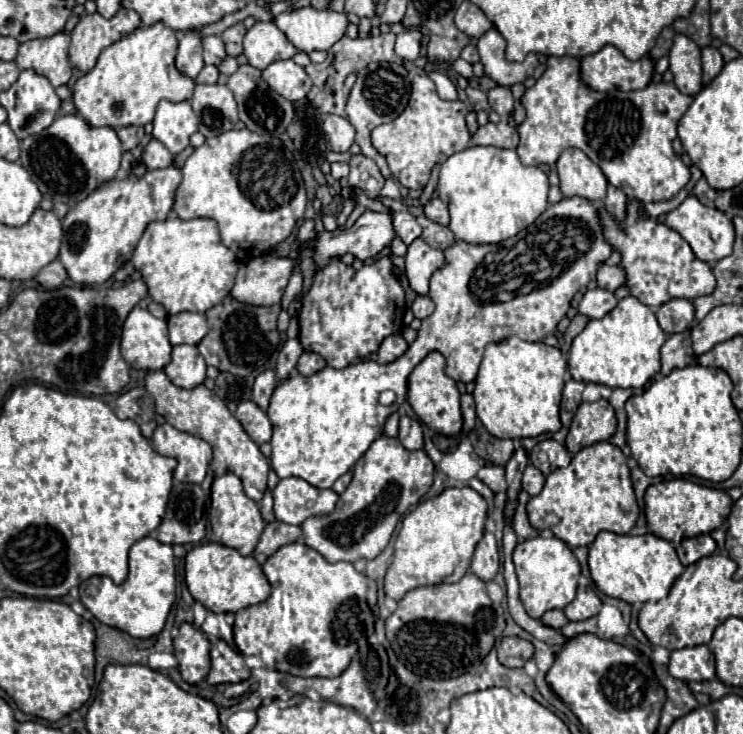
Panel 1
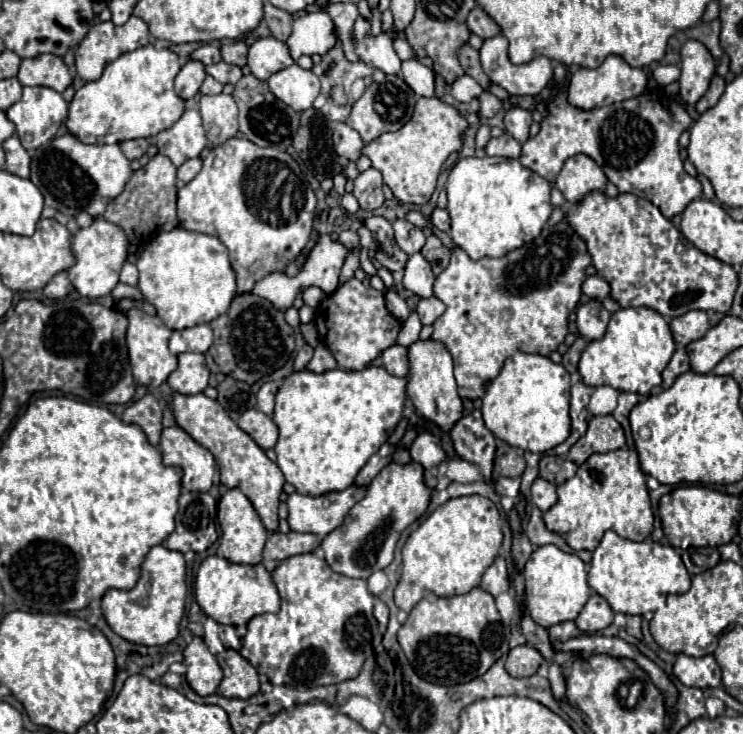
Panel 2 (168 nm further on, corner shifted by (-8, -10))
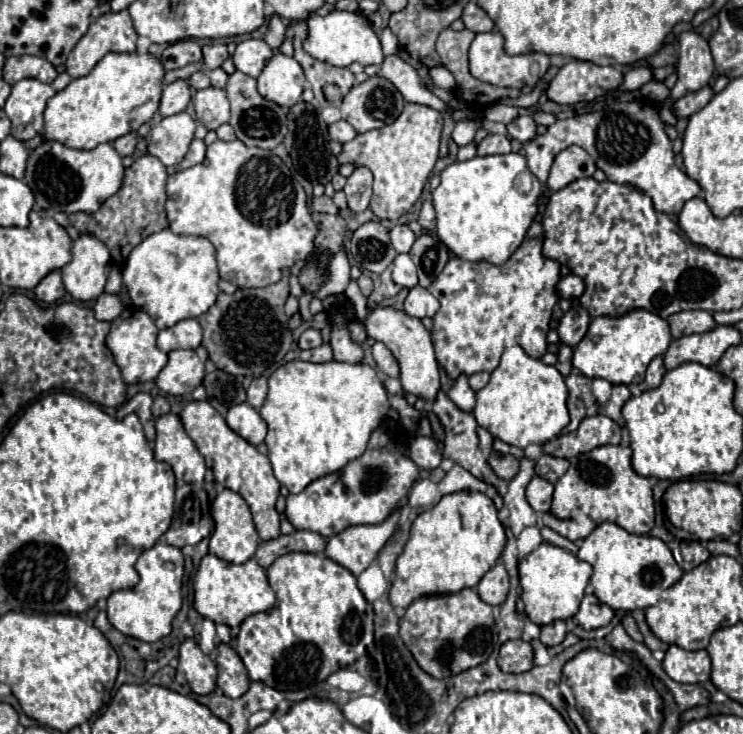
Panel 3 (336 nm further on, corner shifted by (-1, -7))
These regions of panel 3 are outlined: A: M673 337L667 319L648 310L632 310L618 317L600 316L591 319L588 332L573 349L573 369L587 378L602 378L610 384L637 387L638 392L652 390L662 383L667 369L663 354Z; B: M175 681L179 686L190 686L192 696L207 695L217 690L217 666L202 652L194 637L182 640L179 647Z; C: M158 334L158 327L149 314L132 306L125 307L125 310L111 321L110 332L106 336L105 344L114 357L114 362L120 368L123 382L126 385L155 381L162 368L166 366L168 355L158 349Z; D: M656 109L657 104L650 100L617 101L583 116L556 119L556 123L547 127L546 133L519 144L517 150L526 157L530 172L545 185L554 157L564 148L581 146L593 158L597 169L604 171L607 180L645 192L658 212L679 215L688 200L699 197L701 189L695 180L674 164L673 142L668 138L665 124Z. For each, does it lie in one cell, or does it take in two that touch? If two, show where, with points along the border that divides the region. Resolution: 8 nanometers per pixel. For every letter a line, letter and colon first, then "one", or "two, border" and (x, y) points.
A: two, border (662, 357), (658, 355), (647, 364), (643, 378), (638, 386)
B: one
C: one
D: one

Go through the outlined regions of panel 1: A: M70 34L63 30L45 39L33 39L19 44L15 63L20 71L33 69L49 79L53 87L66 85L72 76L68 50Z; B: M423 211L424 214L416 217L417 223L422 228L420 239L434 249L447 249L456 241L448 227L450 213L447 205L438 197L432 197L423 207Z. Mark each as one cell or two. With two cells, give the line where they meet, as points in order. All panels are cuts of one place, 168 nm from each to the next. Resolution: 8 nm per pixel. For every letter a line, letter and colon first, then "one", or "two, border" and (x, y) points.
A: one
B: two, border (424, 213), (431, 220), (447, 226)

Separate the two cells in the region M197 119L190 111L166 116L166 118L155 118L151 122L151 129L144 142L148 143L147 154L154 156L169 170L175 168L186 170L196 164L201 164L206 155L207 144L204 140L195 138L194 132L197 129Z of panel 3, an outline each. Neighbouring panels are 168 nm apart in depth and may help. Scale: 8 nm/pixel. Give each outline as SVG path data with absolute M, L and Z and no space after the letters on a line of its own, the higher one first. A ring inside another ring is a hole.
M190 111L155 118L144 139L148 143L147 154L158 158L167 169L174 170L188 153L197 125L197 119Z
M193 138L190 143L188 153L184 156L182 162L176 168L179 170L186 170L186 168L191 168L196 164L201 164L206 155L207 144L204 140L199 140L198 138Z

